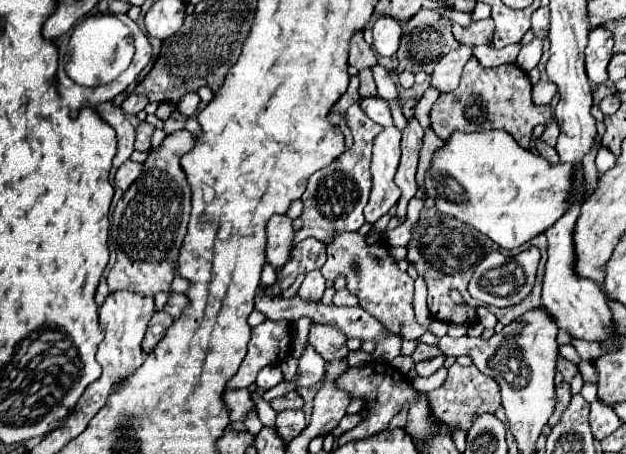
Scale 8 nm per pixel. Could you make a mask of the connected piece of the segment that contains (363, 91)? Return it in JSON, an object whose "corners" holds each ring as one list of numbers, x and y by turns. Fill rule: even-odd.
{"corners":[[368,69,366,75,360,75,360,97,376,97,376,83,372,77,372,71]]}

